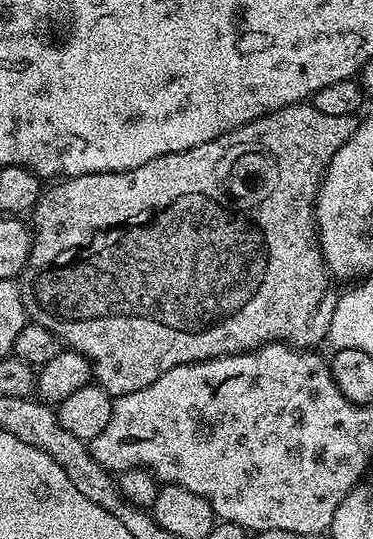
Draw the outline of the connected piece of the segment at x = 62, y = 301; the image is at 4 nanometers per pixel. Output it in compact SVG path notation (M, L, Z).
M311 103L287 105L285 109L265 113L242 127L231 129L229 133L221 133L218 139L198 147L150 159L150 163L142 163L142 167L117 173L81 173L57 180L53 189L45 188L41 192L40 200L30 213L32 250L18 278L20 297L24 300L24 311L28 314L29 322L46 327L46 331L59 339L61 346L81 353L92 367L95 384L106 390L113 399L142 391L142 387L150 387L154 379L166 375L166 371L179 365L228 357L232 353L248 353L251 349L258 349L273 341L282 341L294 349L305 351L316 347L322 341L326 325L323 320L312 320L324 301L324 292L330 282L330 274L324 267L324 257L320 254L316 240L316 191L330 159L342 147L342 143L354 135L357 124L355 116L326 115L316 110Z

